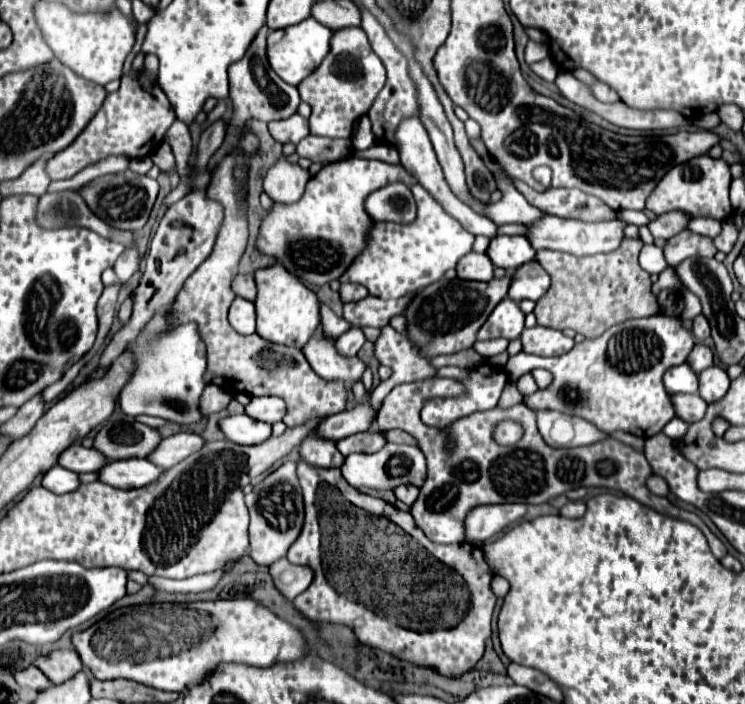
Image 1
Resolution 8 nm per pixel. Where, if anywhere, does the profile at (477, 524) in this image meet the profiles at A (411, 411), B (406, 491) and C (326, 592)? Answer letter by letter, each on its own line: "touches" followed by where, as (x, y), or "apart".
A: touches (488, 504)
B: apart
C: touches (470, 543)

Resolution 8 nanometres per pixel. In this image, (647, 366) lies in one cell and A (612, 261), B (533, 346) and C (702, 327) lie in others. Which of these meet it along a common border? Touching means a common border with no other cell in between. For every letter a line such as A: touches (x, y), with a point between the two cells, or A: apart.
A: touches (620, 323)
B: touches (548, 356)
C: touches (693, 336)

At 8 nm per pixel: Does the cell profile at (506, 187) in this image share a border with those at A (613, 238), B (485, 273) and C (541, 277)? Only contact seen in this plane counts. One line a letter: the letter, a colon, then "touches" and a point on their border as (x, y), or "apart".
A: touches (535, 219)
B: apart
C: apart

